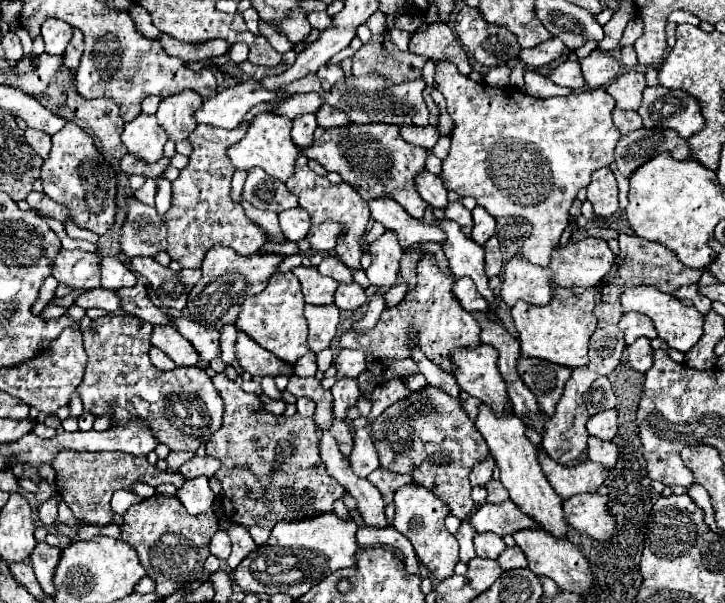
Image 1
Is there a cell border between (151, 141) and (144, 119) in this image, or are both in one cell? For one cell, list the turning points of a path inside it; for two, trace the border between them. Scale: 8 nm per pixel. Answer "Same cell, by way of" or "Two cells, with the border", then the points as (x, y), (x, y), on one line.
Same cell, by way of (148, 130)

